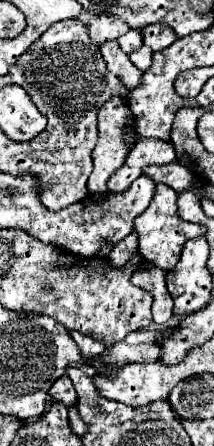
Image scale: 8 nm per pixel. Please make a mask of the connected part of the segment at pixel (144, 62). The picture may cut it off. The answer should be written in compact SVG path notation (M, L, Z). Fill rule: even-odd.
M146 45L144 47L140 47L138 51L134 51L134 53L130 53L130 61L144 73L144 71L148 71L150 69L150 65L152 65L152 49L148 49Z

